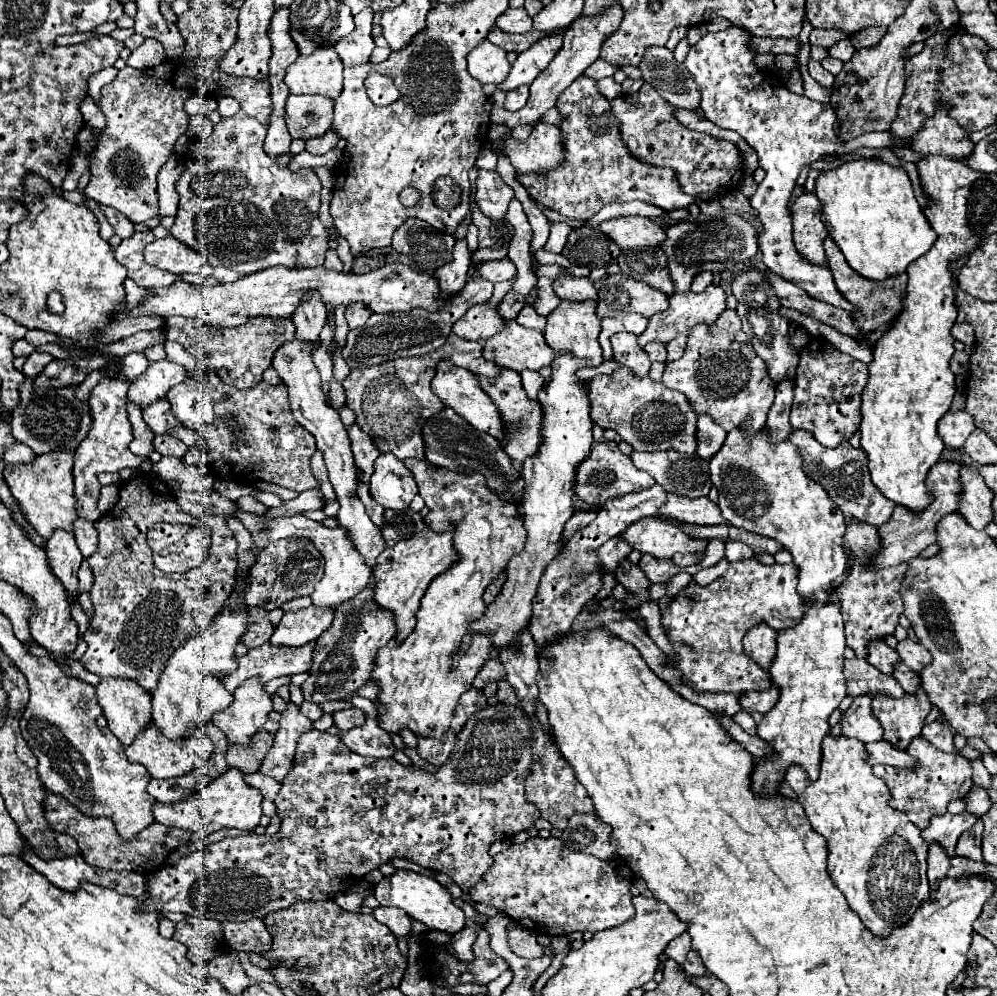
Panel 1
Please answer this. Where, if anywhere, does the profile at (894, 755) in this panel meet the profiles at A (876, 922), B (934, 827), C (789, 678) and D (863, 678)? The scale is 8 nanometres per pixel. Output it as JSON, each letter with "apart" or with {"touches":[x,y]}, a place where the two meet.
{"A":{"touches":[868,754]},"B":"apart","C":"apart","D":"apart"}

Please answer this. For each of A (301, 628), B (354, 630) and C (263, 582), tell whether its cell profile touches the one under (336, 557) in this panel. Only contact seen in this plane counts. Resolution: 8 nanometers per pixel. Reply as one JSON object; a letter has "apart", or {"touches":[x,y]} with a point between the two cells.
{"A":{"touches":[322,606]},"B":{"touches":[354,595]},"C":{"touches":[314,548]}}

